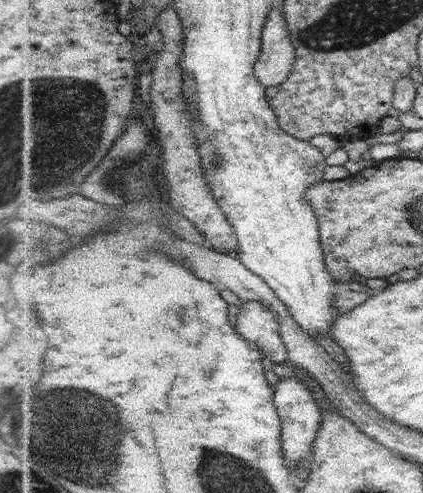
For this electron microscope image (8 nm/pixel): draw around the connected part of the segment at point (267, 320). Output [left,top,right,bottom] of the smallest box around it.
[237,301,290,363]

